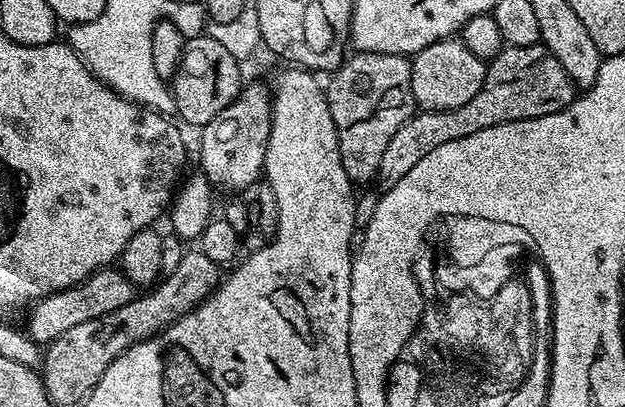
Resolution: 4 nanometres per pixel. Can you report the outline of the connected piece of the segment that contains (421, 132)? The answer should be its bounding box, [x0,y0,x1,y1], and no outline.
[378,44,574,188]

